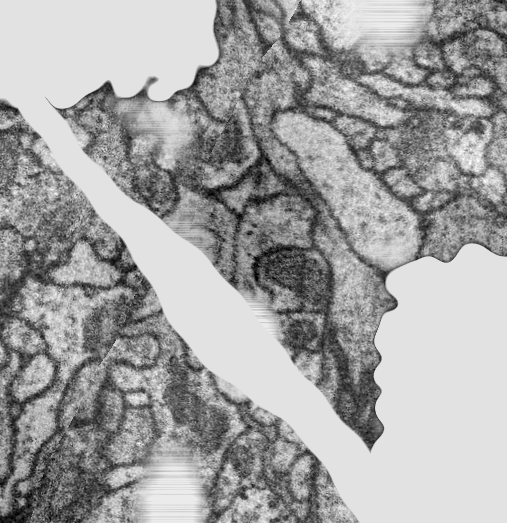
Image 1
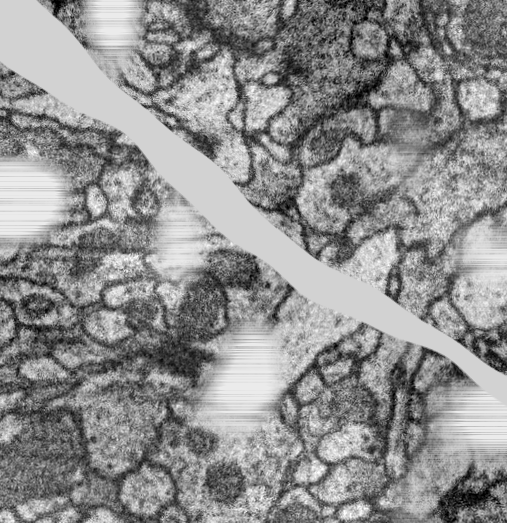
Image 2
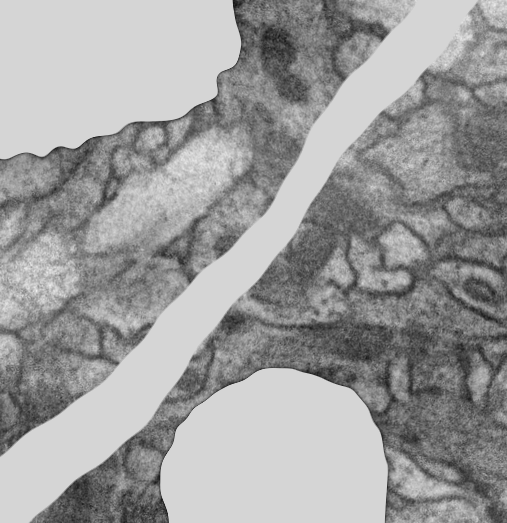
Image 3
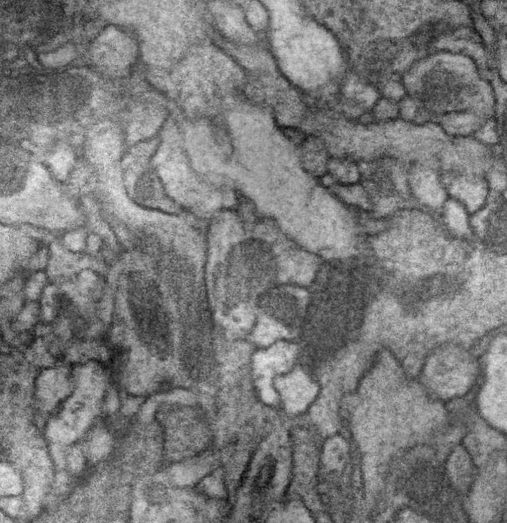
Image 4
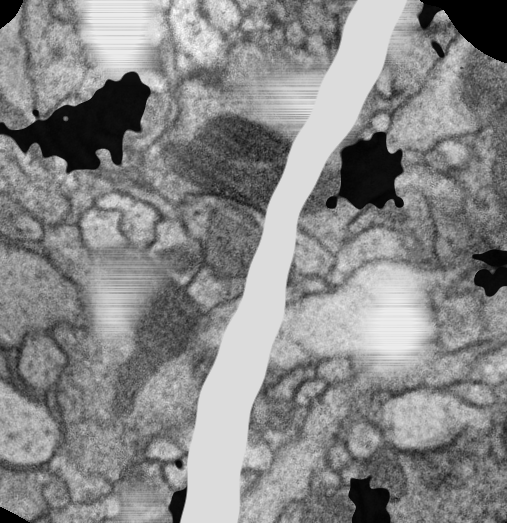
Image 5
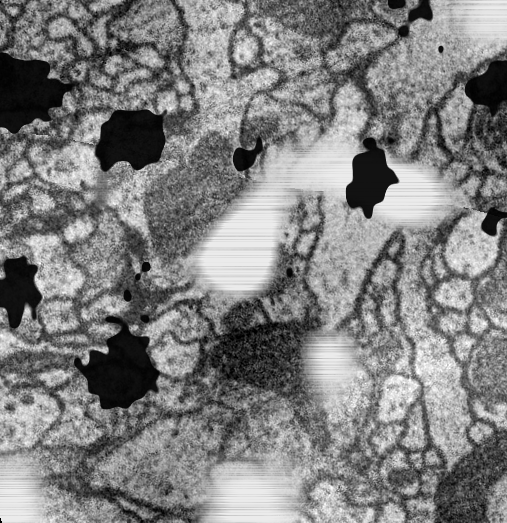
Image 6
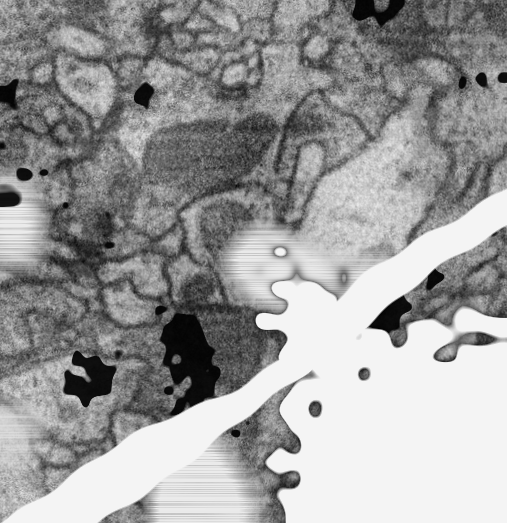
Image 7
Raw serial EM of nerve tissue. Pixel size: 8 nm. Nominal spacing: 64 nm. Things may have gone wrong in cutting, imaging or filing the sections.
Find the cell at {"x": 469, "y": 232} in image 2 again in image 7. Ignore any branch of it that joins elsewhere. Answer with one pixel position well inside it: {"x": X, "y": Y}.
{"x": 503, "y": 177}

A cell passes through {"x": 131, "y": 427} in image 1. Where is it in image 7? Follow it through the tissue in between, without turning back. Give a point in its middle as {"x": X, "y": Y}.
{"x": 104, "y": 181}

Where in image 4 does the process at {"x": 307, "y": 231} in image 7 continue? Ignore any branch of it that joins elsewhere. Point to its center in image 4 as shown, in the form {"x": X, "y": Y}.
{"x": 257, "y": 157}

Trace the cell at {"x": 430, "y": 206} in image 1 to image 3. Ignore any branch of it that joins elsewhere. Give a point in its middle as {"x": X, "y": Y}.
{"x": 206, "y": 113}

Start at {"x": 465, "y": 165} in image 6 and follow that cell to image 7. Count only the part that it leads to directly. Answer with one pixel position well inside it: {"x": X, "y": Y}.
{"x": 486, "y": 278}

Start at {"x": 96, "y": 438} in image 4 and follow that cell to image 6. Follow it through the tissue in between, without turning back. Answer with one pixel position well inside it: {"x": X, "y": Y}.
{"x": 43, "y": 204}

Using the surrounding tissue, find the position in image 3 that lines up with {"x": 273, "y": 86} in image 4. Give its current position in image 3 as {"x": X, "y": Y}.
{"x": 62, "y": 204}

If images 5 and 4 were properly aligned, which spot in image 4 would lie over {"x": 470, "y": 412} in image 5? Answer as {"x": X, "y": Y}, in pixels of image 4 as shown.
{"x": 278, "y": 16}

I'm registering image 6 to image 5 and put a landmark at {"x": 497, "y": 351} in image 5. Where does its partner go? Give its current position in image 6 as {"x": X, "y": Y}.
{"x": 439, "y": 125}

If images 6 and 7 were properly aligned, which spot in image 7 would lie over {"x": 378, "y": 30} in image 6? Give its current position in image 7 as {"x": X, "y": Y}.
{"x": 451, "y": 73}

